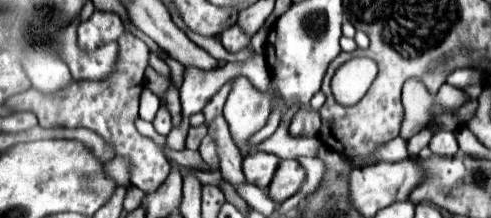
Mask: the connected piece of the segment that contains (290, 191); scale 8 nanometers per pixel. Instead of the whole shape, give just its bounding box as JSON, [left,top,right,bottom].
[267,161,305,201]

